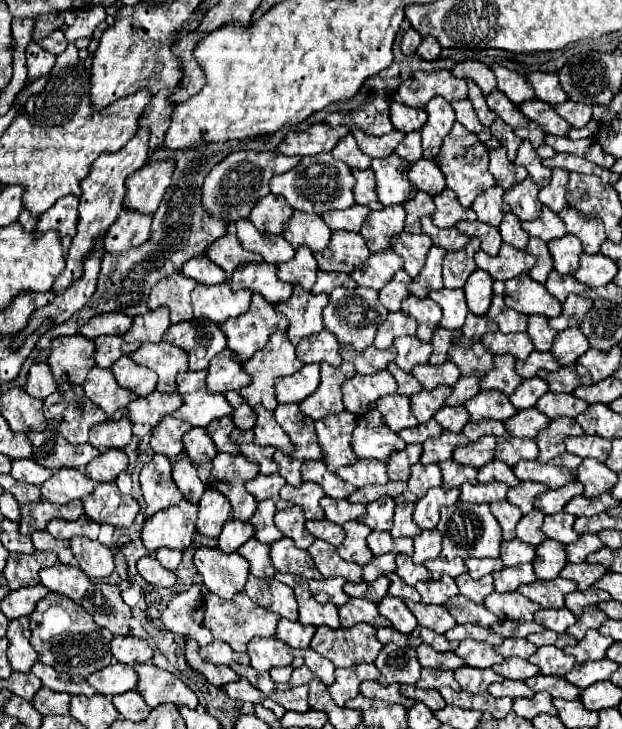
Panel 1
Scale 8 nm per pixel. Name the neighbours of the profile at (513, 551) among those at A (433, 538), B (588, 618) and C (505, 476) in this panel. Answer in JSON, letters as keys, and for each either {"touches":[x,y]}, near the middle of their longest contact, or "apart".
{"A":"apart","B":"apart","C":"apart"}

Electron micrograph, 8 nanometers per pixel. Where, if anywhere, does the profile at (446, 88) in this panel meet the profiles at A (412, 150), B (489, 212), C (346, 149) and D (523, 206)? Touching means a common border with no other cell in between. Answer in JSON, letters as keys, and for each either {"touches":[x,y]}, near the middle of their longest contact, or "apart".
{"A":"apart","B":"apart","C":"apart","D":"apart"}

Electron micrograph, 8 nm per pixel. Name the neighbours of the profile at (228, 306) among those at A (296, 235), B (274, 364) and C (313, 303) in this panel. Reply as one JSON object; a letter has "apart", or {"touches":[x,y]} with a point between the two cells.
{"A":"apart","B":"apart","C":"apart"}

